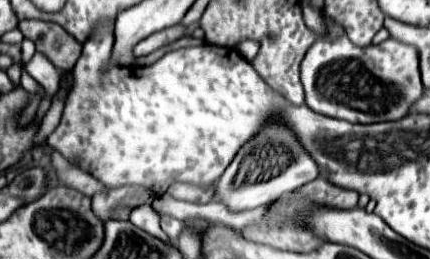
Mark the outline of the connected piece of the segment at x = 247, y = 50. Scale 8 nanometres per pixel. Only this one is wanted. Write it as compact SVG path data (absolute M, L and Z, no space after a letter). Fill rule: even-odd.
M242 41L242 43L236 45L236 49L242 53L242 57L246 61L252 61L258 55L258 45L254 41Z

